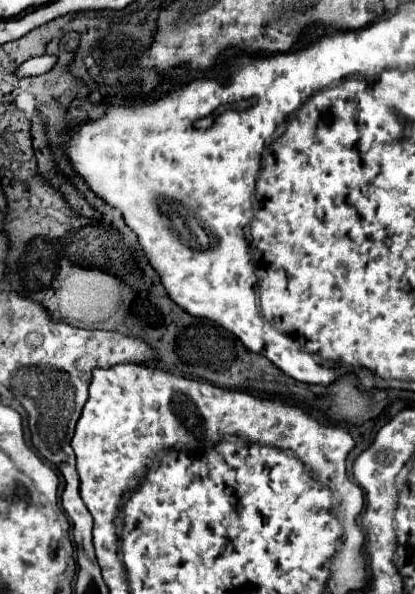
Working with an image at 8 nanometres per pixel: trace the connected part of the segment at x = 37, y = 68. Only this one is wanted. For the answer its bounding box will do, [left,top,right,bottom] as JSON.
[17,55,57,77]

